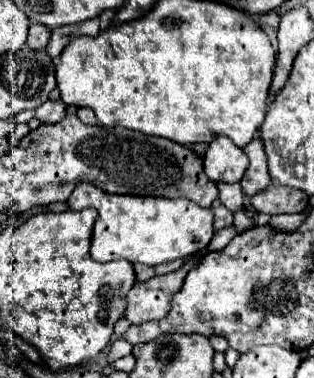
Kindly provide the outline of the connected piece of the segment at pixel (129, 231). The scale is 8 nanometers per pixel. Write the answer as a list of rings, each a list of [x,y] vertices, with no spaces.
[[[79,182],[71,192],[67,206],[71,210],[95,208],[99,212],[91,240],[91,258],[95,262],[123,258],[129,262],[155,266],[203,250],[215,232],[211,208],[201,208],[187,198],[141,198],[129,194],[107,194],[89,182]]]

